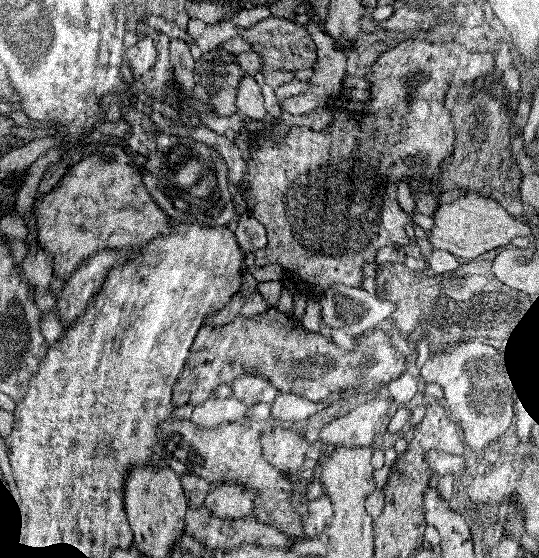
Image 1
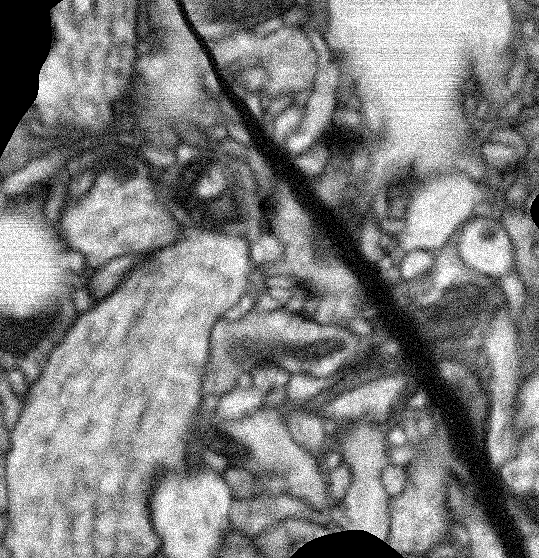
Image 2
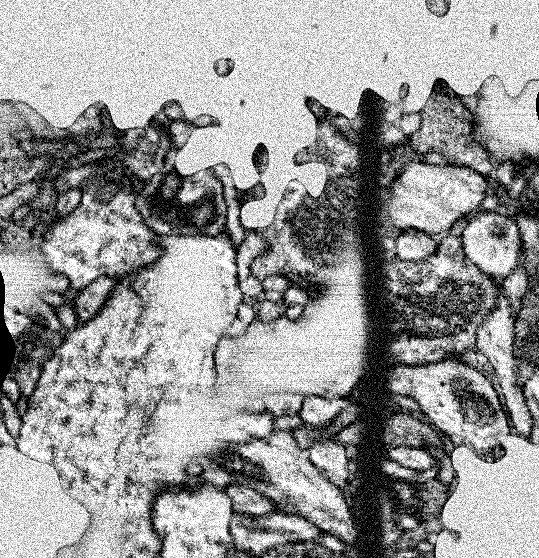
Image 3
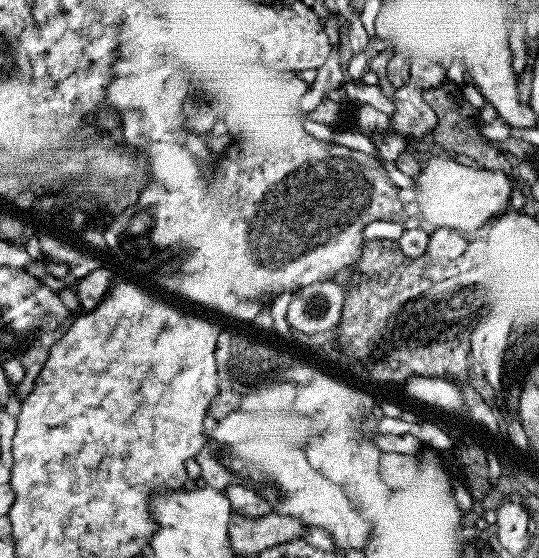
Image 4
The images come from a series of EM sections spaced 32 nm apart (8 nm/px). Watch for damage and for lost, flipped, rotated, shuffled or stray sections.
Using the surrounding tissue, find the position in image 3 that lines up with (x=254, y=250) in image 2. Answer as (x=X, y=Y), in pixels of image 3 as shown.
(x=240, y=250)

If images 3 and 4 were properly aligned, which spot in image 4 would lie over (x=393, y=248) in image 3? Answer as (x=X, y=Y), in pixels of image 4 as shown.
(x=424, y=242)

